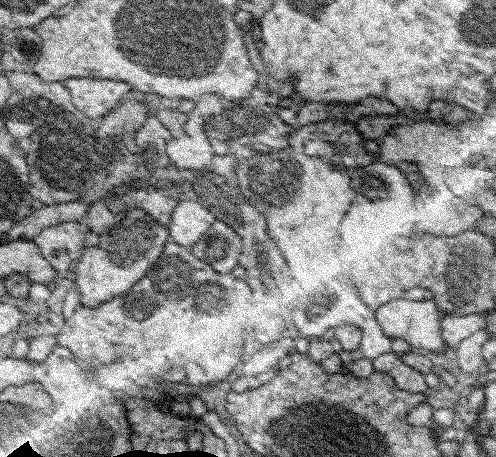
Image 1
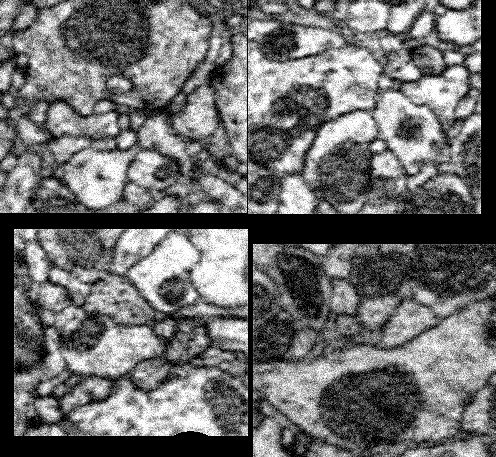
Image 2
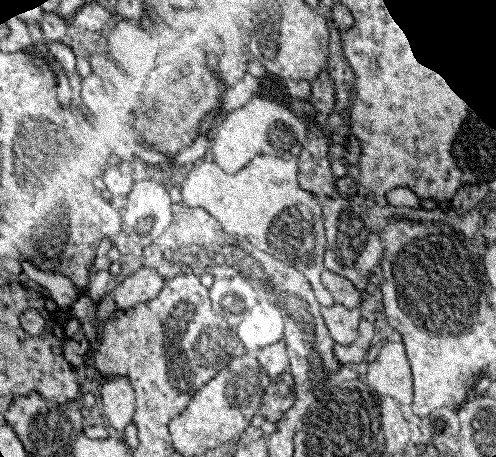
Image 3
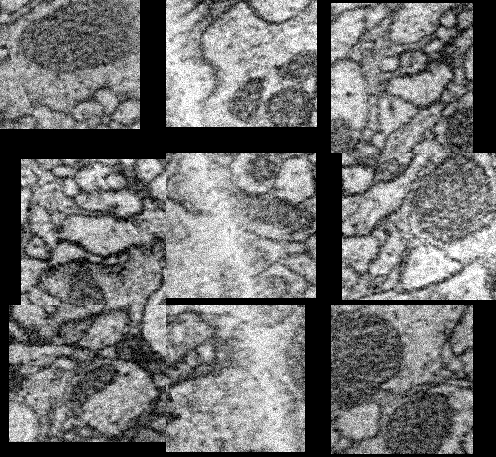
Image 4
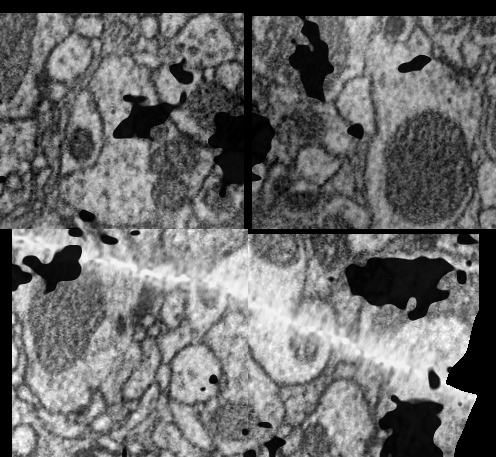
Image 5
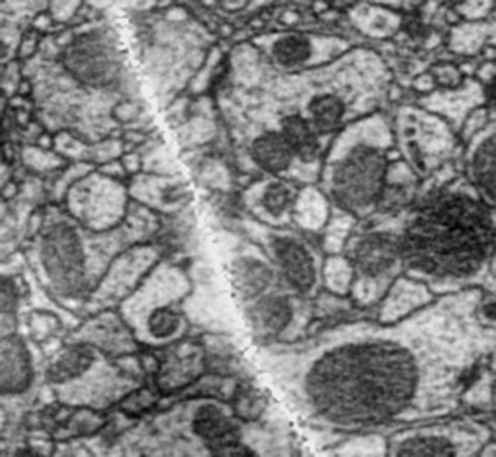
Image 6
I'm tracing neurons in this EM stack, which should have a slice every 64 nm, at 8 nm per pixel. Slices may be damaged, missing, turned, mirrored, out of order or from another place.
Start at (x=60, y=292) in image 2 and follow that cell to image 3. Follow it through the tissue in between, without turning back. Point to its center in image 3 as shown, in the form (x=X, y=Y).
(x=211, y=44)

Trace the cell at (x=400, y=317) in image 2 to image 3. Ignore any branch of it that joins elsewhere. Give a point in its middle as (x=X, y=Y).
(x=390, y=374)

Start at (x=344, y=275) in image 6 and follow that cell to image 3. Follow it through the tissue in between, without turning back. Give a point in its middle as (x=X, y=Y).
(x=342, y=323)

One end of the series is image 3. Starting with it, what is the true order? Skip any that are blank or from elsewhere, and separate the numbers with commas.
3, 4, 1, 5, 6, 2

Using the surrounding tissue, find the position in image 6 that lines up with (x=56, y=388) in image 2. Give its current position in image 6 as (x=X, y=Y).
(x=45, y=418)

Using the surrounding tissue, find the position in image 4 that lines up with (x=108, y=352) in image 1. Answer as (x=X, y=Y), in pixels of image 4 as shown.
(x=311, y=10)

